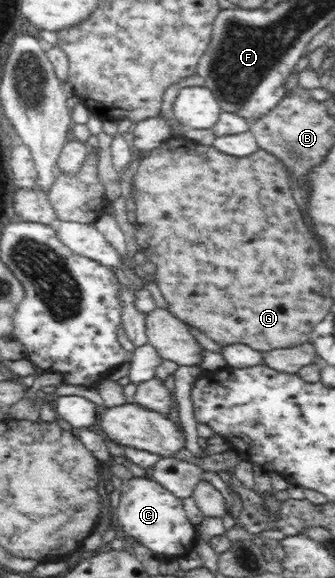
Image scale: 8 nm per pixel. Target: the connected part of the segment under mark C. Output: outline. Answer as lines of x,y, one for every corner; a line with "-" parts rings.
145,477
123,480
120,488
121,496
117,498
119,504
114,515
119,534
133,539
157,554
167,554
167,558
173,558
173,554
189,553
189,550
192,550
191,546
197,534
193,522
189,522
181,499
154,479

